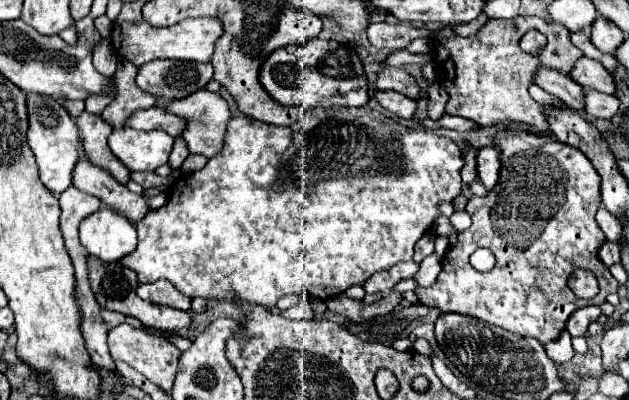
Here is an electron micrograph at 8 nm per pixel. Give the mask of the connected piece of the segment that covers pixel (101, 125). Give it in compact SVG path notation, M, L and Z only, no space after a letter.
M82 113L78 119L78 129L80 129L80 139L84 145L86 157L98 165L104 167L118 183L128 183L130 181L130 171L118 161L118 157L110 151L106 137L112 133L112 125L102 119L102 115L92 115L92 113Z

